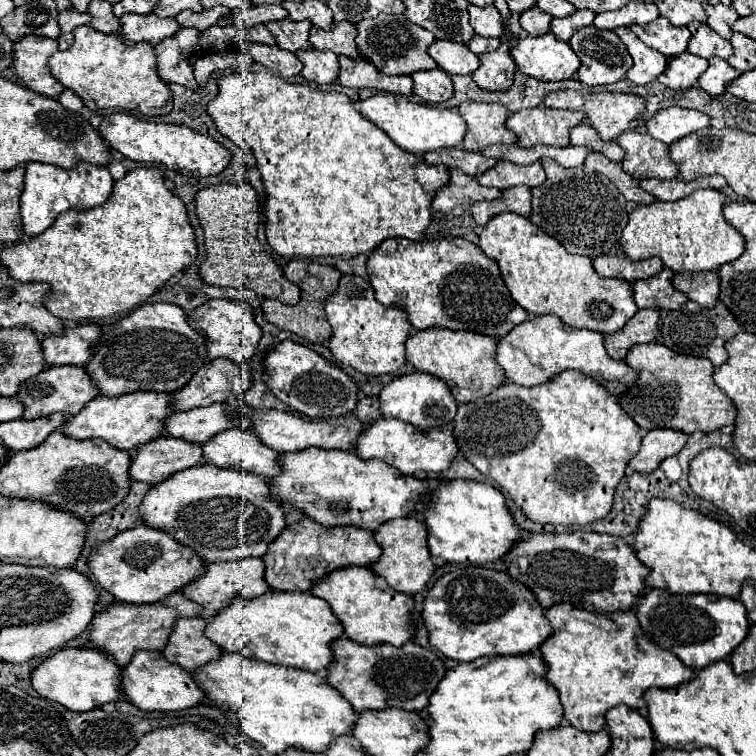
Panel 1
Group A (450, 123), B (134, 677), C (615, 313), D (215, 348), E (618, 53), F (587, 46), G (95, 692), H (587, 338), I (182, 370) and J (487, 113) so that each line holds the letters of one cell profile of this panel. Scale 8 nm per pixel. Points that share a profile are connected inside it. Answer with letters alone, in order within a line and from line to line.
A
B
C
D
E F
G
H
I
J

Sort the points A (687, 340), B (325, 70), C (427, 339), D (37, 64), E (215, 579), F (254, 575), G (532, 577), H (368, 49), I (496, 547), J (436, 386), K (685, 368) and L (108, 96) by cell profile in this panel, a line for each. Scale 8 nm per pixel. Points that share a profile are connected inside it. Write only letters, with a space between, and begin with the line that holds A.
A
B
C
D
E F
G
H
I
J
K
L

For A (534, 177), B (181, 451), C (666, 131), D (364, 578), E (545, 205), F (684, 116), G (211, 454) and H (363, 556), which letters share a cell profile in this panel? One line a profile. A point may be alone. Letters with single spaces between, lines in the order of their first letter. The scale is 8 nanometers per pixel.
A
B
C F
D
E
G
H

